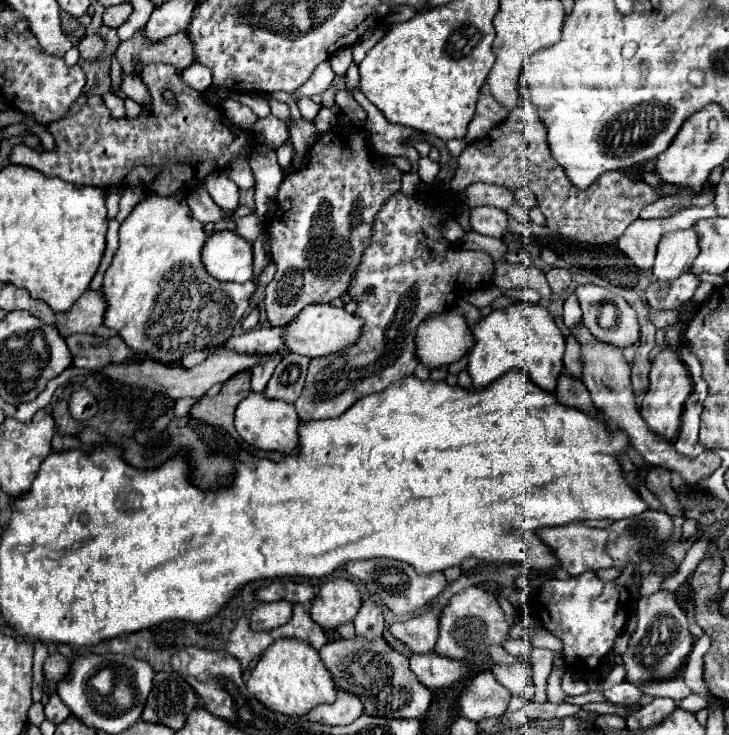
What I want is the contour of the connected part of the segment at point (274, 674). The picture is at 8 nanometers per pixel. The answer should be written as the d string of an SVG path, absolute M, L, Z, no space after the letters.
M278 640L278 644L270 646L252 668L246 688L268 710L286 716L306 716L310 708L318 704L334 704L336 700L336 686L322 664L318 650L310 648L310 644L300 644L298 640Z

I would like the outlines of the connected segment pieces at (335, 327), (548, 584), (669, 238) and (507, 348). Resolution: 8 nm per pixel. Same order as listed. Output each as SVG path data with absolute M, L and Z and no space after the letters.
M312 304L312 306L306 306L298 314L298 318L294 318L288 324L286 348L290 352L304 354L304 356L310 356L310 358L342 352L342 350L346 350L346 348L350 348L358 342L358 338L362 336L362 324L364 322L362 322L360 316L346 312L344 308L336 308L336 306L330 306L330 304Z
M588 570L580 576L572 576L568 580L546 580L542 584L542 590L548 596L546 610L550 614L550 620L556 624L554 634L564 644L564 660L570 668L588 666L594 668L604 654L608 654L618 638L618 634L624 630L626 620L626 592L624 588L612 580L604 582L598 578L594 570Z
M694 228L676 230L662 236L654 262L654 276L658 280L674 280L690 272L692 260L698 256L698 236Z
M512 304L508 308L494 310L472 328L472 336L476 338L476 344L468 354L468 372L476 390L486 388L504 372L520 368L542 390L556 392L558 378L564 370L562 354L566 340L546 308L538 304Z

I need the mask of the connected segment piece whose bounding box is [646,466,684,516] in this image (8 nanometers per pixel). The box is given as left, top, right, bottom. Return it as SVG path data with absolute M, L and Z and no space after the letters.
M650 466L646 474L646 486L648 490L662 502L664 512L670 516L684 516L678 506L678 496L670 486L670 472L660 466Z

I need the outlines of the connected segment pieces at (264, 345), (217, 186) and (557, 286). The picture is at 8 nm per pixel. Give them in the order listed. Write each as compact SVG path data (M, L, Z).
M282 326L278 328L254 328L248 330L242 336L232 336L230 344L226 344L226 348L230 350L238 350L238 352L256 352L256 354L270 354L276 350L284 348L284 332Z
M214 172L214 176L208 176L204 180L204 188L210 192L212 200L222 208L224 214L238 208L238 186L224 172Z
M550 268L550 270L546 272L546 280L548 280L552 292L554 292L556 296L562 296L562 294L568 290L568 286L570 286L572 276L570 276L570 272L564 270L564 268Z

